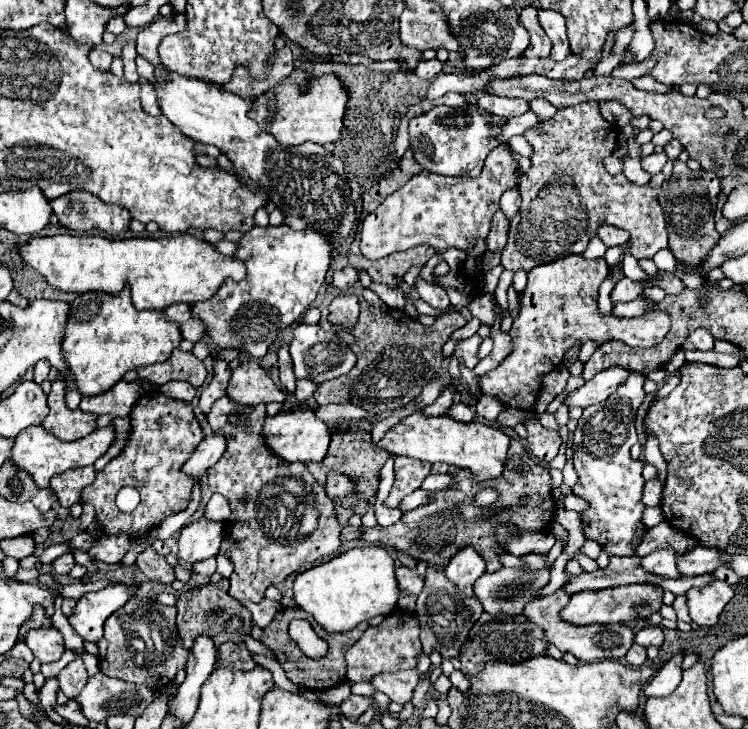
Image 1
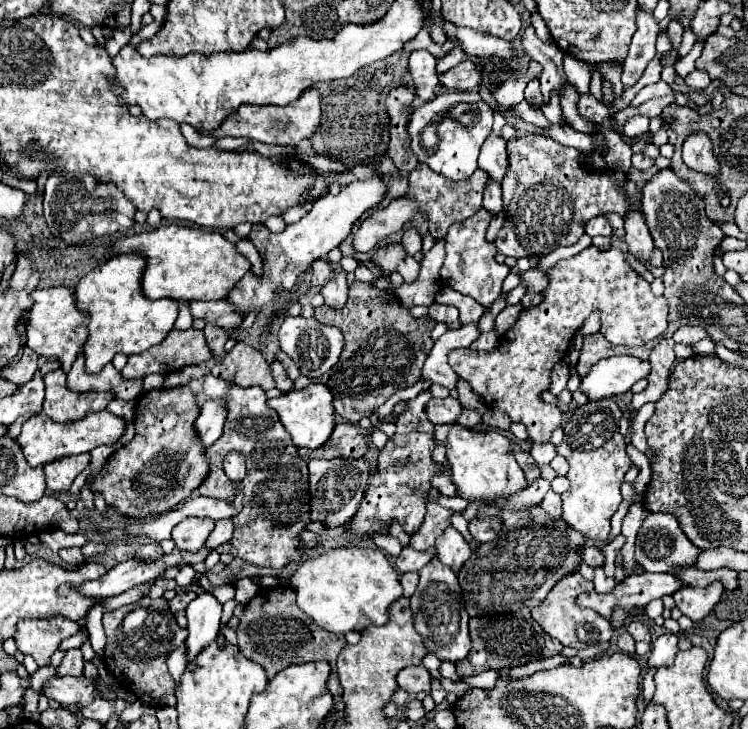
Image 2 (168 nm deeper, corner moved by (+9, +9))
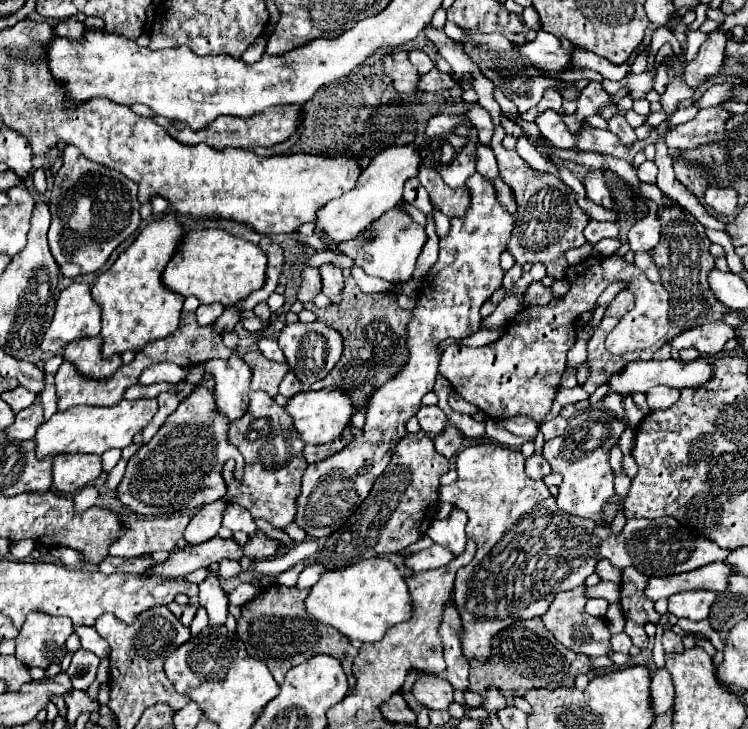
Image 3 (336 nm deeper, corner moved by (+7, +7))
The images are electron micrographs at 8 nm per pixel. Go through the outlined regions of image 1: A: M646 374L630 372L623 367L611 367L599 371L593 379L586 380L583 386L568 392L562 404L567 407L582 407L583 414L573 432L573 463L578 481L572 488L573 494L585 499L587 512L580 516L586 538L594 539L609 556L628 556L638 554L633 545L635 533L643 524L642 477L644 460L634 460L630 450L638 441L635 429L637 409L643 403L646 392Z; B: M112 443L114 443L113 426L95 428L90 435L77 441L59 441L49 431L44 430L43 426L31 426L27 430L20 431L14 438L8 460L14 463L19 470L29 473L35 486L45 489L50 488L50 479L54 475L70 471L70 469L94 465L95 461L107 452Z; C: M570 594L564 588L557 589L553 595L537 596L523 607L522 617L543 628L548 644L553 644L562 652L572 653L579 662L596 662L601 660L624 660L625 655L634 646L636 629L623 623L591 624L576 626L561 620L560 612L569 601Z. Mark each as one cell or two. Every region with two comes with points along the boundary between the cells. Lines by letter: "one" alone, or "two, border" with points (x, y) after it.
A: two, border (630, 372), (625, 380), (606, 398), (583, 409)
B: one
C: one

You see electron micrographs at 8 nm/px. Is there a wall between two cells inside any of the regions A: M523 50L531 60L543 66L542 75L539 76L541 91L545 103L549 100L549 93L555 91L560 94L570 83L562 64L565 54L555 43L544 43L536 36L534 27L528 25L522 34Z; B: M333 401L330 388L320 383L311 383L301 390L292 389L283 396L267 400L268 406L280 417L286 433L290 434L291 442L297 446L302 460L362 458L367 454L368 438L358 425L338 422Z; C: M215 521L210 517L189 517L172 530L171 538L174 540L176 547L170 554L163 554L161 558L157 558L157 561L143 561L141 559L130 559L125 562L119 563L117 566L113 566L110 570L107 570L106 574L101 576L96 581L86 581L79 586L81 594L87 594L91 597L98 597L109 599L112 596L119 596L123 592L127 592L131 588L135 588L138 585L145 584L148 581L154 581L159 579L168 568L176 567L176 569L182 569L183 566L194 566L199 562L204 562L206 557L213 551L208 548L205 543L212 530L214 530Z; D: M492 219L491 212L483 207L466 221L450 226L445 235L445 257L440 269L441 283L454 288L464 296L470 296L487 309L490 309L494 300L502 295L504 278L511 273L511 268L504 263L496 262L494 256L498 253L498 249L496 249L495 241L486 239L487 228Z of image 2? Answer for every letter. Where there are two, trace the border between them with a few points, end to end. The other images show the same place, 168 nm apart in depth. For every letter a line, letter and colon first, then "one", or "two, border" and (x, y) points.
A: one
B: two, border (337, 421), (322, 445), (313, 449), (308, 447), (297, 448)
C: two, border (205, 545), (192, 552), (183, 551), (176, 547)
D: one

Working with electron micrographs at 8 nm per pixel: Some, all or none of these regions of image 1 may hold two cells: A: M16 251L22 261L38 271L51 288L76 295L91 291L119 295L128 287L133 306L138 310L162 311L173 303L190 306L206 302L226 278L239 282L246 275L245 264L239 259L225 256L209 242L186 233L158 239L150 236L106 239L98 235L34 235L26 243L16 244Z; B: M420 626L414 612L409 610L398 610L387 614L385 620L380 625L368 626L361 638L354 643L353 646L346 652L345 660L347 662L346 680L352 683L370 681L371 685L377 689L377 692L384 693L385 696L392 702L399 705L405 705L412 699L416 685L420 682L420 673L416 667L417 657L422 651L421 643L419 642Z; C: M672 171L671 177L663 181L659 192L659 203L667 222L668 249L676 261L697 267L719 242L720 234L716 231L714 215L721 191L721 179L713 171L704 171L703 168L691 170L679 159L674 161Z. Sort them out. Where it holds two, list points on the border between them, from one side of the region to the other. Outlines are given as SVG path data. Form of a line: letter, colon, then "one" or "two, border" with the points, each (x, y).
A: one
B: two, border (414, 668), (378, 672), (369, 680)
C: one

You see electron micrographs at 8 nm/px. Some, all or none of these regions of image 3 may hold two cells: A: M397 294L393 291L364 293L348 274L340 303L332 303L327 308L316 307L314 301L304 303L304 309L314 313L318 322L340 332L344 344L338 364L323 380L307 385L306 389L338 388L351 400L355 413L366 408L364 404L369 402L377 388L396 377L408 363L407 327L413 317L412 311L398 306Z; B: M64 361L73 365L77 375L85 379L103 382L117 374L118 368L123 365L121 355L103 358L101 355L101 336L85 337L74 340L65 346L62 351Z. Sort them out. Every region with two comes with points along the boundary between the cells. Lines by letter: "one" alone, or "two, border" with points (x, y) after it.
A: one
B: one

